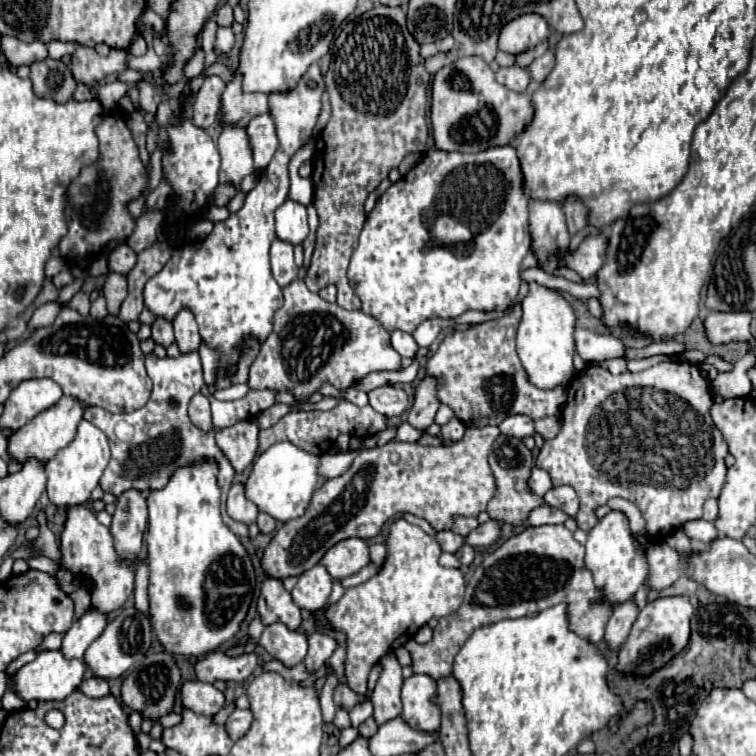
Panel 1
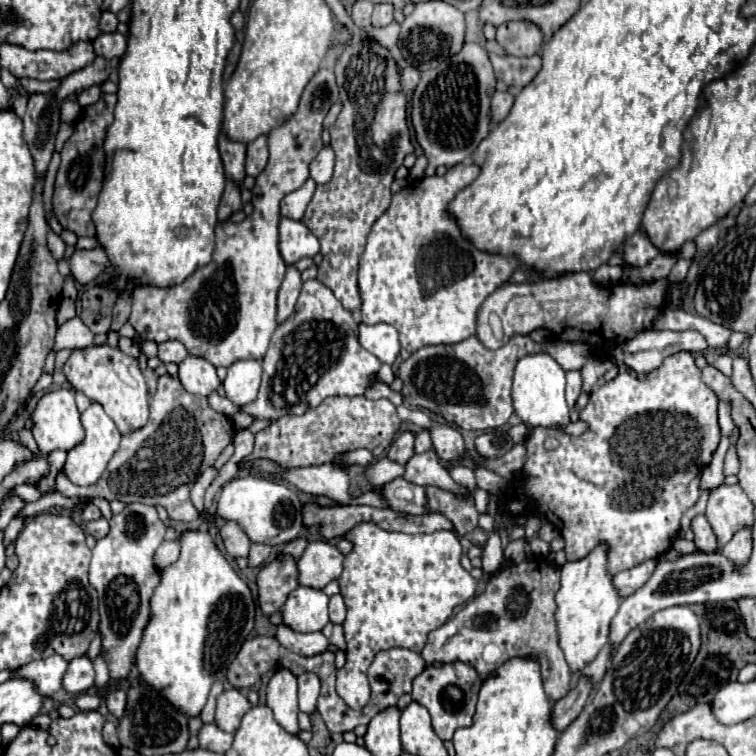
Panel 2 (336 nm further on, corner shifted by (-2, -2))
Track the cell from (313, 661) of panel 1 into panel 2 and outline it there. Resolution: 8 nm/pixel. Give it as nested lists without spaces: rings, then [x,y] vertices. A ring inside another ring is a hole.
[[[304,673],[298,677],[298,703],[300,711],[304,713],[314,713],[316,711],[316,701],[320,693],[320,677],[316,673]]]

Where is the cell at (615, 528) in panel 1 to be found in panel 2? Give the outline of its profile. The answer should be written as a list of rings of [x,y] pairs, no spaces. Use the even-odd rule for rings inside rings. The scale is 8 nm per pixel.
[[[600,541],[586,557],[568,561],[562,567],[562,587],[556,593],[556,625],[560,633],[560,647],[572,671],[582,671],[598,651],[608,643],[610,623],[620,609],[620,595],[608,575],[608,545]]]

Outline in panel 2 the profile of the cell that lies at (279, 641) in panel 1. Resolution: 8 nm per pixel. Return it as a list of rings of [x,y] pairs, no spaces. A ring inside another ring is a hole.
[[[278,669],[266,689],[266,705],[274,711],[274,719],[290,733],[298,733],[298,677],[288,669]]]

